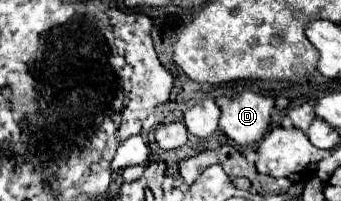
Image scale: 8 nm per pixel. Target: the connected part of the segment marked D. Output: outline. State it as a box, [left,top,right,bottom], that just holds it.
[217,89,273,145]

